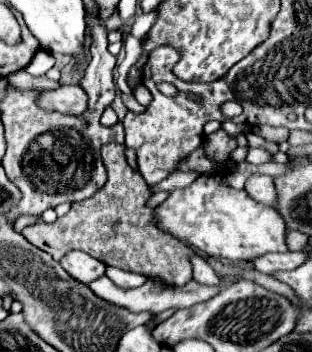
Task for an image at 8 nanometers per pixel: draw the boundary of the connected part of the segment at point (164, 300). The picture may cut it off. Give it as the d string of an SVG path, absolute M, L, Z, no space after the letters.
M102 276L102 278L98 278L98 280L94 280L94 282L90 284L90 290L92 290L98 298L102 298L102 300L106 300L106 302L110 302L110 304L122 306L122 308L126 308L126 310L158 314L158 312L168 310L168 308L190 308L190 306L194 306L194 304L206 302L208 298L212 298L212 296L215 296L219 292L219 287L201 285L192 279L188 284L184 284L184 286L180 286L180 288L178 288L178 286L174 286L174 288L164 288L164 286L156 284L156 282L146 282L146 284L140 286L140 288L124 290L124 288L118 288L108 276Z

